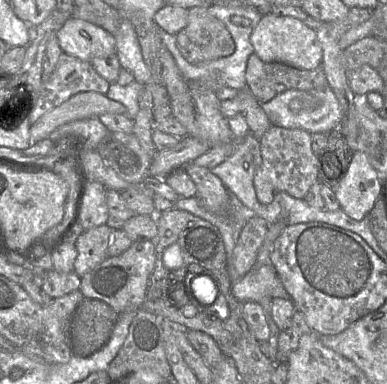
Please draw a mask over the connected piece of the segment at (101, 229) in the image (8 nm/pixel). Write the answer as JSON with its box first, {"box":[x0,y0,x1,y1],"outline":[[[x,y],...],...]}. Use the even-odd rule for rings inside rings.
{"box":[74,224,113,277],"outline":[[[107,224],[85,230],[76,241],[77,258],[74,271],[83,277],[107,257],[107,248],[111,243],[113,229]]]}

